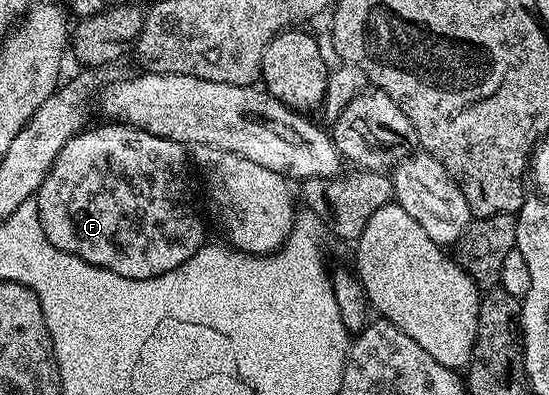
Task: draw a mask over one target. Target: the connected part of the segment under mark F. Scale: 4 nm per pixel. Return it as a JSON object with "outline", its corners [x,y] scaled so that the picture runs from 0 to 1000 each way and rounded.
{"outline":[[[193,314],[200,319],[179,319],[158,324],[148,339],[128,354],[102,395],[87,446],[78,456],[75,476],[66,494],[69,506],[69,554],[77,562],[80,597],[106,633],[124,638],[131,648],[146,648],[160,668],[179,673],[186,684],[202,684],[228,704],[282,704],[299,689],[313,689],[313,678],[328,678],[335,658],[342,658],[377,610],[375,572],[361,544],[357,524],[346,514],[346,420],[341,372],[328,359],[315,359],[291,344],[277,344],[268,329],[251,329],[244,319],[228,314]]]}

